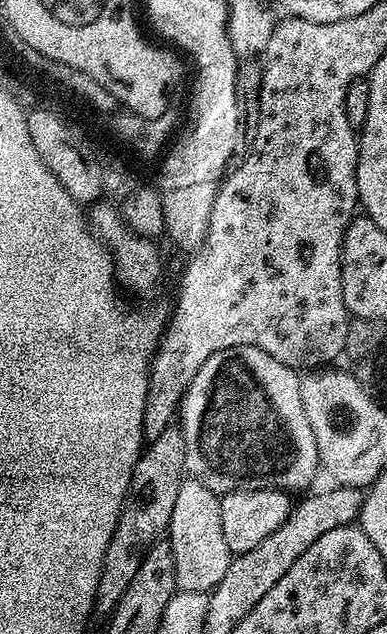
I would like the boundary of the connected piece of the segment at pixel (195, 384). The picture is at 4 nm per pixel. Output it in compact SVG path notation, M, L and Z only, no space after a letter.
M232 347L209 355L187 385L179 404L186 472L219 496L229 491L254 491L264 487L290 493L309 489L304 487L312 485L321 461L315 434L303 409L300 385L301 379L294 368L275 361L275 357L263 353L263 349Z

